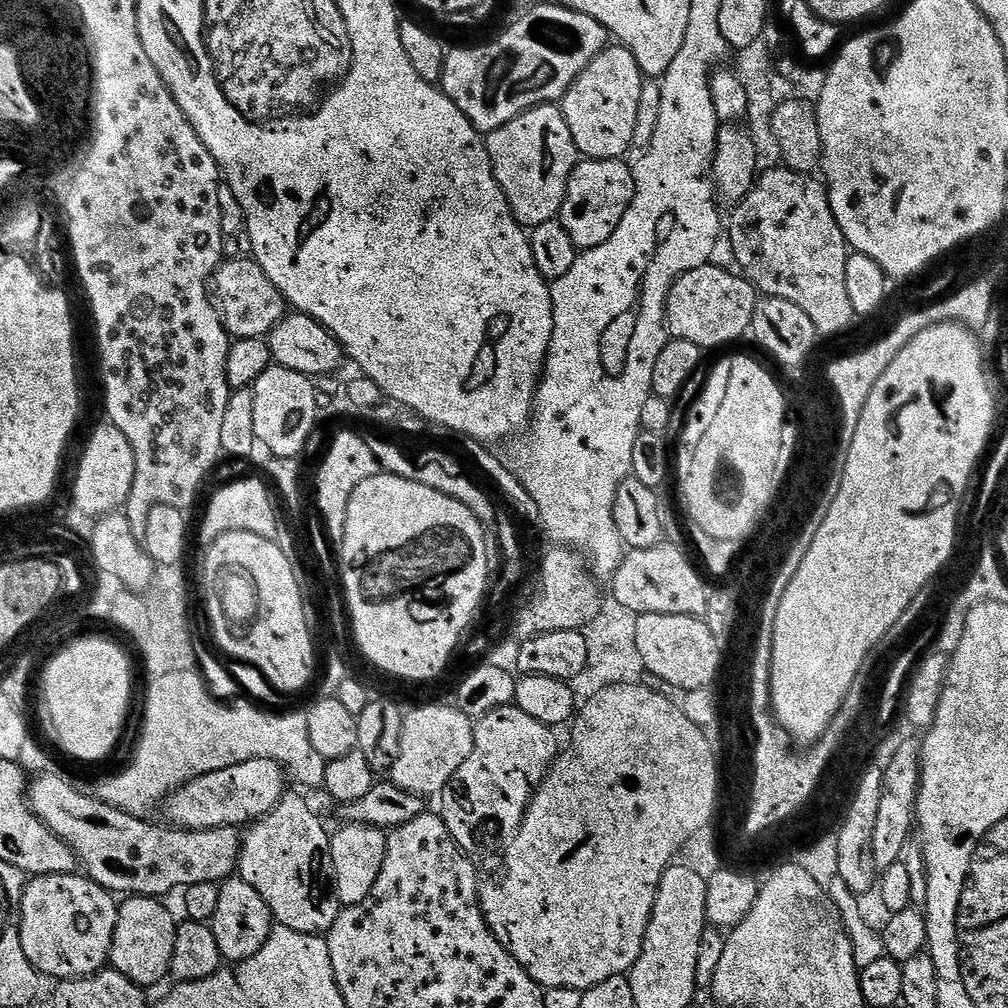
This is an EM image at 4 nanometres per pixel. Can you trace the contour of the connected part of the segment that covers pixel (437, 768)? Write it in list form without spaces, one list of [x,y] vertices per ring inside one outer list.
[[[428,704],[409,711],[402,726],[402,746],[398,746],[398,758],[390,773],[391,783],[421,798],[443,793],[458,766],[470,758],[474,746],[473,727],[470,717],[455,706]]]

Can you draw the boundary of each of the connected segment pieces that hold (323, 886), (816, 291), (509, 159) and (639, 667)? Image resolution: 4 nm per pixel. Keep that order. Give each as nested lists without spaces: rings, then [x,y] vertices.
[[[286,794],[247,832],[240,846],[239,879],[262,894],[262,902],[279,927],[324,936],[334,926],[342,905],[332,886],[332,837],[315,810],[302,797]]]
[[[787,166],[779,167],[769,172],[761,171],[750,194],[731,209],[732,221],[726,224],[726,240],[732,243],[735,267],[756,287],[757,293],[786,298],[786,302],[799,306],[809,316],[810,322],[814,322],[821,337],[836,336],[846,331],[854,321],[850,294],[846,294],[848,243],[832,213],[827,187],[815,175],[795,172]]]
[[[540,104],[506,122],[506,126],[487,133],[486,143],[494,178],[498,178],[498,186],[502,186],[502,194],[506,194],[516,221],[525,230],[531,230],[542,226],[542,222],[557,219],[570,174],[578,163],[574,138],[563,111],[556,104]]]
[[[604,602],[601,603],[599,614],[583,629],[588,654],[587,675],[592,678],[588,688],[580,692],[583,699],[594,697],[612,685],[639,684],[640,675],[647,668],[638,651],[637,615],[634,610],[621,604]]]

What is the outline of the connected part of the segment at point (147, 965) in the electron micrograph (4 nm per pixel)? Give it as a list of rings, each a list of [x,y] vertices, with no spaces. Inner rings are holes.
[[[129,895],[128,900],[119,905],[116,913],[116,925],[114,926],[114,938],[112,939],[111,967],[117,972],[126,974],[132,984],[138,984],[145,990],[151,990],[155,984],[160,984],[170,976],[170,958],[174,958],[174,938],[176,937],[177,917],[172,917],[172,912],[167,908],[167,903],[151,896]]]

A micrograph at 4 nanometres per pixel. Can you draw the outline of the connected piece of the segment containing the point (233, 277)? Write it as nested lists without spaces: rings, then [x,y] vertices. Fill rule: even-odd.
[[[251,258],[225,259],[221,263],[214,277],[214,300],[224,320],[224,329],[229,337],[237,340],[266,338],[286,315],[284,295],[278,286],[274,286],[274,282],[270,282],[270,278],[266,278],[266,270],[262,270],[262,266]]]

